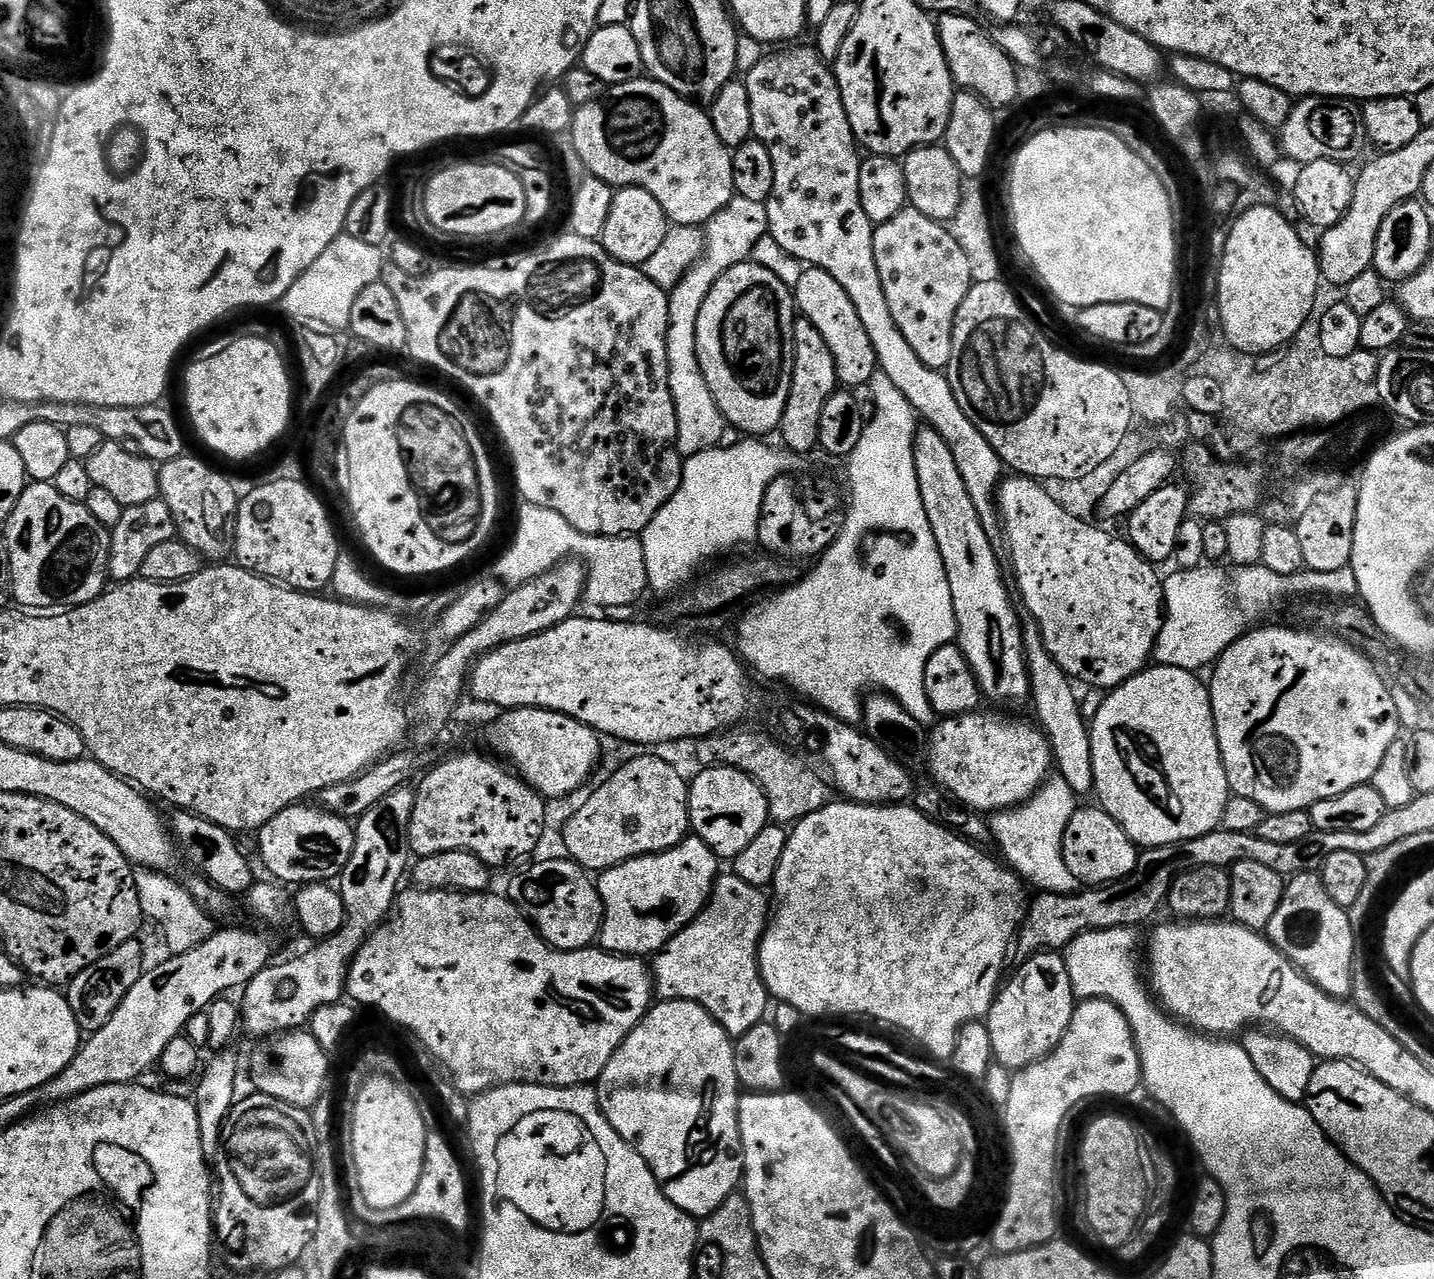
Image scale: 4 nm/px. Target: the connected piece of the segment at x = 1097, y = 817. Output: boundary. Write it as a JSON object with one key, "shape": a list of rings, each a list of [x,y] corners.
{"shape":[[[1077,807],[1064,831],[1064,857],[1070,874],[1084,886],[1103,886],[1126,878],[1136,868],[1138,845],[1122,830],[1122,826],[1103,808]]]}

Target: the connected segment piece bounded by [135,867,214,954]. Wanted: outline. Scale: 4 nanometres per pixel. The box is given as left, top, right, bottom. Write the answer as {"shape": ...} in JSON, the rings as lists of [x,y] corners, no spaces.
{"shape":[[[137,867],[135,874],[138,898],[145,917],[149,921],[153,920],[160,927],[160,932],[164,935],[164,944],[169,948],[167,950],[169,953],[189,952],[202,946],[202,942],[211,938],[214,931],[213,917],[204,905],[190,895],[183,883],[179,884],[178,881],[172,880],[176,878],[171,875],[156,872],[152,868]]]}

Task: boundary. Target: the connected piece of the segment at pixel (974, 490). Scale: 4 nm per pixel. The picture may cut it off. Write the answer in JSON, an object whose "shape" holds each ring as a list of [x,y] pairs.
{"shape":[[[784,46],[779,50],[772,50],[769,56],[764,56],[752,69],[748,72],[746,83],[748,85],[748,93],[750,94],[750,118],[752,119],[752,134],[757,140],[761,140],[766,146],[766,150],[770,150],[770,162],[774,162],[774,190],[770,194],[767,202],[769,214],[769,228],[767,235],[772,236],[778,245],[782,246],[788,254],[794,259],[799,260],[804,266],[813,268],[821,268],[826,270],[826,274],[830,274],[830,278],[834,278],[834,282],[838,282],[838,286],[842,286],[842,290],[846,290],[846,294],[850,294],[850,302],[854,302],[854,306],[858,310],[858,318],[862,318],[862,326],[866,330],[866,334],[870,337],[870,346],[874,346],[874,354],[879,371],[882,371],[890,378],[890,382],[894,382],[894,386],[898,386],[898,390],[902,390],[902,394],[906,394],[906,402],[910,402],[910,406],[916,411],[917,417],[927,427],[932,428],[938,434],[942,434],[942,442],[946,442],[946,446],[950,446],[950,454],[954,454],[954,463],[958,466],[958,474],[962,474],[962,482],[966,482],[966,491],[970,493],[970,499],[974,502],[974,510],[978,510],[978,518],[982,518],[982,530],[986,530],[986,538],[990,538],[990,542],[1000,546],[1005,543],[1006,537],[1002,527],[1000,518],[1000,509],[998,507],[998,489],[1002,483],[1002,477],[1005,475],[1006,469],[1002,461],[998,458],[998,454],[994,450],[994,446],[990,446],[990,442],[986,442],[986,438],[982,434],[982,430],[978,430],[978,426],[974,426],[974,422],[970,422],[970,418],[966,418],[962,406],[958,406],[958,398],[954,398],[954,390],[950,386],[947,375],[939,368],[931,368],[926,366],[926,362],[922,362],[922,358],[918,358],[918,354],[914,354],[910,342],[906,342],[906,338],[902,338],[902,330],[898,330],[898,326],[894,322],[894,314],[890,314],[890,305],[886,303],[886,293],[882,290],[882,278],[878,278],[878,266],[874,262],[874,238],[872,233],[874,226],[870,222],[870,218],[866,218],[866,210],[862,210],[862,202],[858,194],[858,174],[862,161],[858,158],[856,135],[852,132],[850,122],[846,118],[846,110],[842,102],[842,94],[840,87],[836,81],[835,71],[820,57],[815,47],[796,48],[800,46]]]}

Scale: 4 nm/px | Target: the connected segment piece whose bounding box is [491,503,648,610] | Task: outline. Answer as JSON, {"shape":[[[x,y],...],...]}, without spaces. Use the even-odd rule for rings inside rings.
{"shape":[[[521,503],[516,536],[510,550],[493,566],[491,575],[505,587],[520,587],[548,572],[566,559],[583,560],[588,569],[585,601],[605,610],[633,607],[648,590],[643,539],[631,536],[584,535],[562,514],[533,504]]]}

